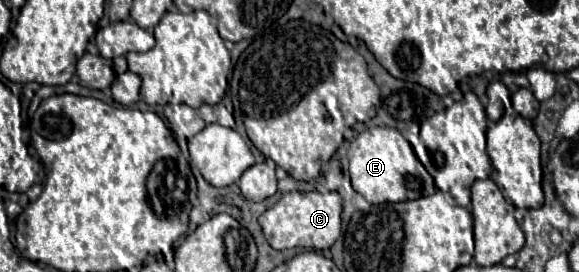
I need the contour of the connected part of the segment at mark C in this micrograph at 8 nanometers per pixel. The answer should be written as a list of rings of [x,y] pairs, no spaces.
[[[283,193],[283,197],[259,217],[259,225],[273,249],[309,247],[309,249],[329,249],[341,235],[341,195],[339,193]]]

